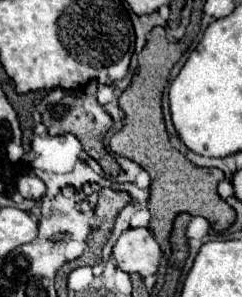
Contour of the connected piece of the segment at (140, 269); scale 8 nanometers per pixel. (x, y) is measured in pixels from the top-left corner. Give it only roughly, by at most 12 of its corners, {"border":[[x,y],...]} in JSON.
{"border":[[128,229],[112,255],[122,271],[156,273],[162,251],[148,229]]}

